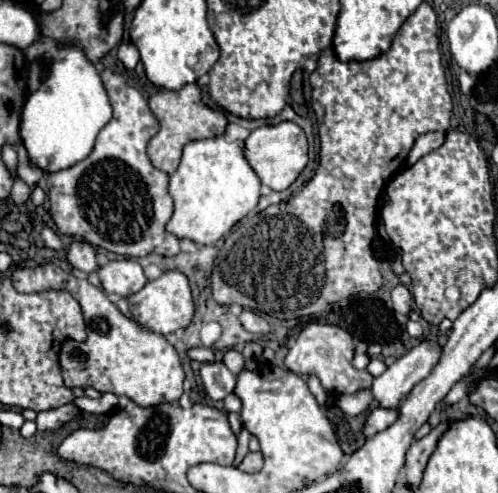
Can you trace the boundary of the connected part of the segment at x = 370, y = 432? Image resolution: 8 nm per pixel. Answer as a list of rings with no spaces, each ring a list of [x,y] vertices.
[[[376,408],[374,412],[368,414],[366,418],[366,424],[364,424],[364,436],[370,438],[374,436],[376,432],[382,432],[386,430],[398,416],[398,408],[394,408],[392,412],[384,412],[384,408]]]

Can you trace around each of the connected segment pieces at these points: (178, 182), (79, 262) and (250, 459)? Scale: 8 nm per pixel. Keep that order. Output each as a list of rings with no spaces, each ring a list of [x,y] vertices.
[[[224,136],[192,140],[184,146],[178,170],[170,174],[170,196],[174,198],[174,216],[166,224],[168,232],[178,238],[188,238],[208,246],[216,244],[236,222],[240,222],[250,210],[256,208],[260,198],[260,178],[244,158],[244,142],[228,142]]]
[[[74,240],[74,242],[68,246],[68,250],[66,250],[66,260],[68,260],[74,268],[78,268],[78,270],[82,270],[82,272],[86,272],[86,274],[98,270],[96,252],[94,252],[94,248],[92,248],[88,242]]]
[[[248,452],[238,468],[244,470],[244,472],[250,472],[250,474],[252,472],[260,472],[260,468],[262,468],[262,454],[260,452]]]

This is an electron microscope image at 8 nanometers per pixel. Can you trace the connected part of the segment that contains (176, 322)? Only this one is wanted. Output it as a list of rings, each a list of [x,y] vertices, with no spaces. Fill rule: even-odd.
[[[166,270],[162,278],[146,282],[146,286],[140,292],[128,296],[128,304],[134,320],[140,326],[146,326],[152,332],[158,332],[164,336],[170,332],[176,332],[178,328],[186,328],[194,316],[194,302],[192,302],[188,278],[178,270]]]

